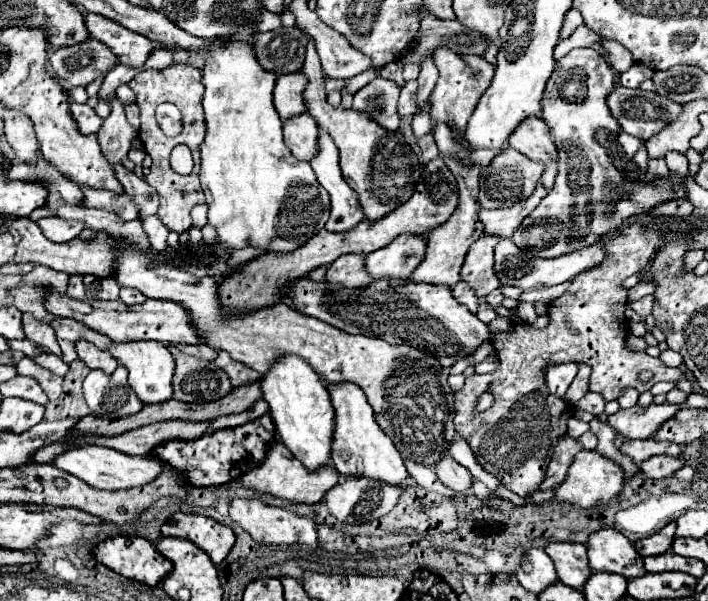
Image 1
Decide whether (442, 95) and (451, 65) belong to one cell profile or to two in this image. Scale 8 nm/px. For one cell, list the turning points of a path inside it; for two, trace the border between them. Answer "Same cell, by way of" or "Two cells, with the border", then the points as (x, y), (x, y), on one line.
Same cell, by way of (452, 83)

